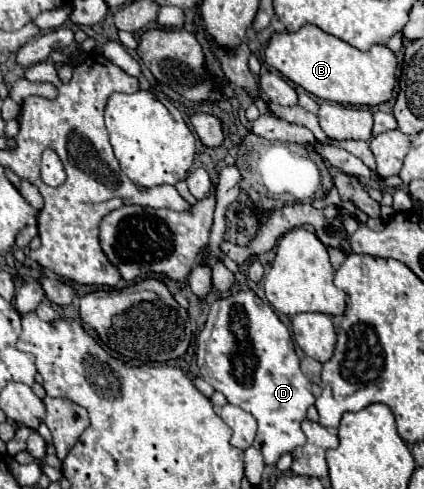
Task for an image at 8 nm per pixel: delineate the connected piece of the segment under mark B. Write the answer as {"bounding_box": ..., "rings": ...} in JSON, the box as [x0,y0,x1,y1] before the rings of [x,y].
{"bounding_box":[264,25,396,105],"rings":[[[304,25],[294,33],[274,33],[266,47],[264,59],[270,67],[278,69],[284,77],[304,87],[308,93],[324,101],[344,105],[384,103],[392,97],[396,83],[396,55],[388,47],[374,45],[370,51],[360,51],[316,25]]]}

